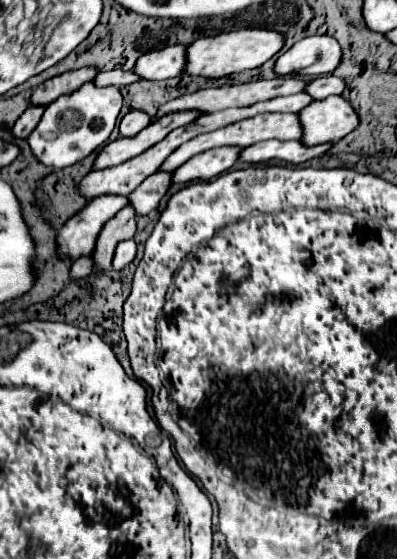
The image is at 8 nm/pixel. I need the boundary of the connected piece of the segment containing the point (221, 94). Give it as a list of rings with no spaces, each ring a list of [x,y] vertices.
[[[277,76],[273,80],[257,80],[257,82],[245,82],[245,84],[235,84],[235,86],[221,86],[221,88],[205,88],[205,90],[197,90],[193,94],[185,94],[181,98],[175,98],[167,104],[163,104],[157,112],[157,118],[161,118],[167,112],[179,112],[179,110],[201,110],[201,112],[217,112],[217,110],[225,110],[225,108],[233,108],[233,106],[251,106],[255,102],[261,100],[271,100],[277,96],[289,96],[289,94],[297,94],[303,92],[307,86],[305,80],[299,78],[291,78],[291,76]]]

